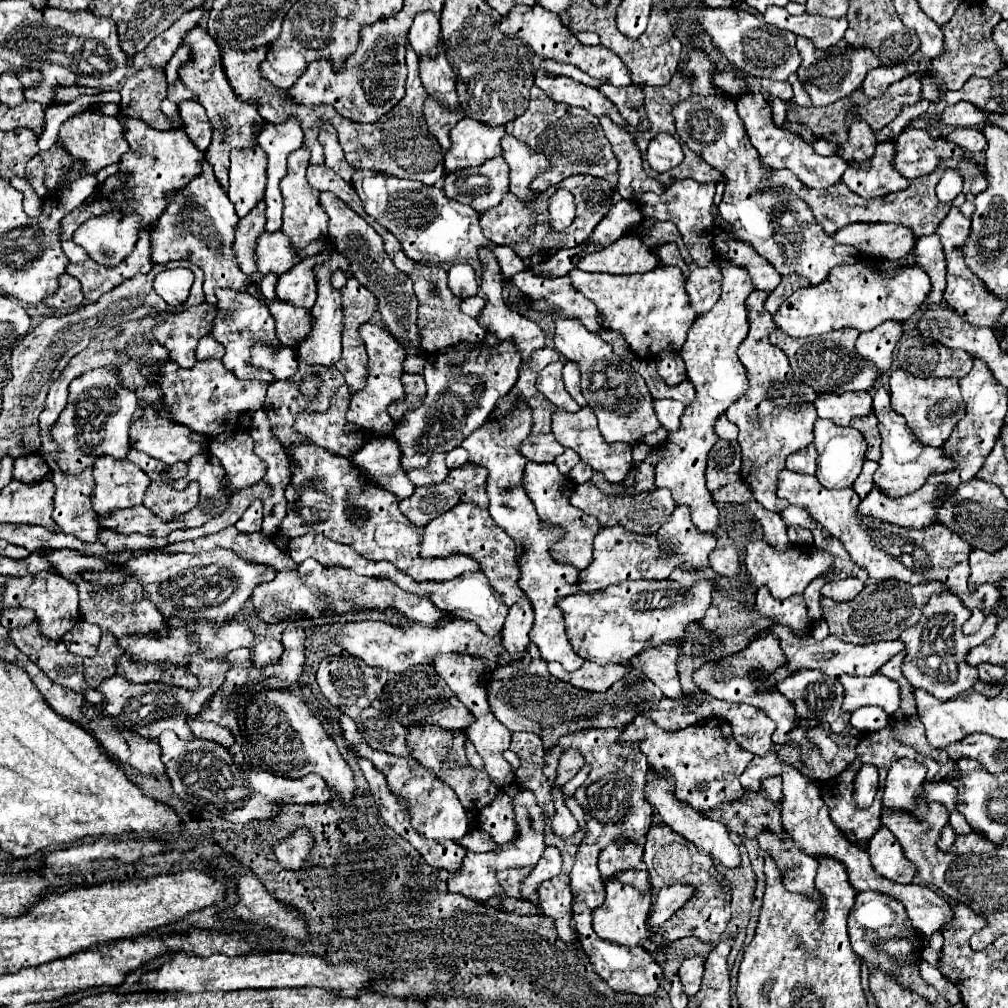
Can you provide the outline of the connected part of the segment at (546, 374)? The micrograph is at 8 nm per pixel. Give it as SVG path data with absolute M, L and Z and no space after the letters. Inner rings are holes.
M554 362L548 368L544 368L536 380L536 386L540 392L544 392L544 396L548 396L550 402L554 402L558 408L564 408L568 412L578 412L578 404L574 402L574 398L566 392L564 382L562 382L562 366L564 362Z

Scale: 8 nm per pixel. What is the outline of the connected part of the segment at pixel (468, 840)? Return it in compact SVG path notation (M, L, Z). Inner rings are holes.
M480 830L468 832L462 840L456 840L456 844L462 844L464 848L468 848L472 852L488 852L488 850L496 848L496 842L490 838L490 834L480 832Z

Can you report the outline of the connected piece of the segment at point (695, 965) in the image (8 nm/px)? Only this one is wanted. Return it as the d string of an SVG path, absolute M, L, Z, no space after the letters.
M692 956L682 962L682 966L678 970L678 978L680 978L684 994L688 998L694 998L694 994L700 990L702 970L704 970L704 958L700 958L700 956Z

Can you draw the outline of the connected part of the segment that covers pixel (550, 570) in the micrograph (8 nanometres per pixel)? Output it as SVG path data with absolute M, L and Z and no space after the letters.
M520 398L512 410L508 410L498 420L488 420L480 428L476 428L464 442L462 448L468 450L470 458L468 462L482 466L488 470L486 480L486 494L490 498L490 516L494 522L516 542L516 554L518 554L518 566L520 566L520 588L532 602L534 610L534 626L530 630L530 642L534 642L540 650L540 656L550 662L560 662L566 670L578 670L582 666L582 658L574 652L570 640L566 638L566 626L564 626L564 614L558 608L558 600L572 594L582 594L580 590L580 572L572 564L562 564L552 558L552 548L558 544L566 530L562 526L550 526L544 528L544 522L538 518L534 502L530 500L522 476L526 458L520 454L520 444L526 440L526 436L532 430L532 410L526 406L526 402Z

